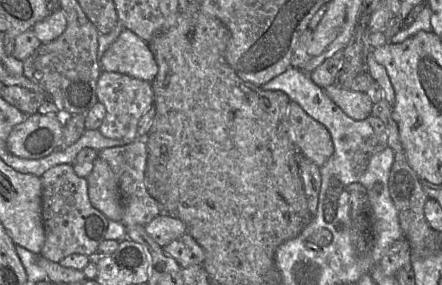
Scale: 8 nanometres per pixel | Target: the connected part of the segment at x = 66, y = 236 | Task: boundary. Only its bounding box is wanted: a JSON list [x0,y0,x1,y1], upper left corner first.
[39,164,109,263]

